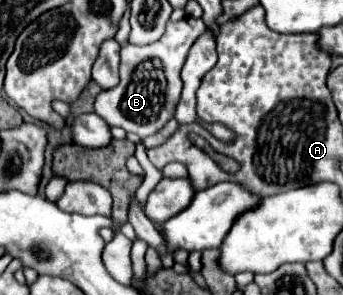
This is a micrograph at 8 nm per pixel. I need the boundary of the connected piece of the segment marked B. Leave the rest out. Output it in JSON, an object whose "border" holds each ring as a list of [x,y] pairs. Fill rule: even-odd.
{"border":[[[185,17],[177,23],[169,21],[163,37],[151,45],[125,45],[121,49],[121,65],[119,75],[121,81],[117,87],[103,89],[95,97],[95,113],[105,119],[109,125],[123,127],[129,133],[139,135],[141,139],[157,133],[171,117],[181,95],[181,67],[187,59],[187,53],[193,41],[205,31],[205,23],[201,19]]]}

